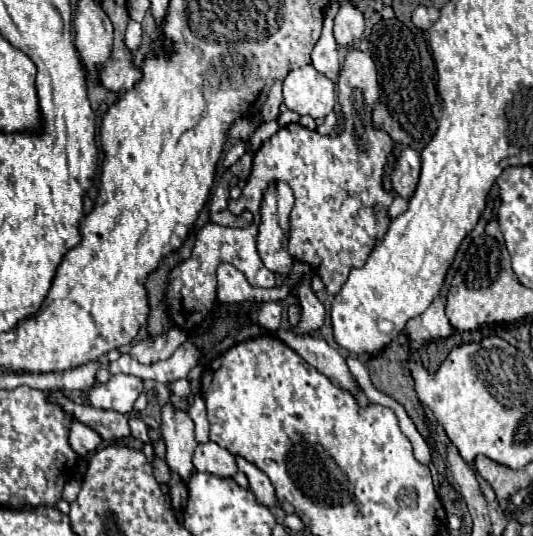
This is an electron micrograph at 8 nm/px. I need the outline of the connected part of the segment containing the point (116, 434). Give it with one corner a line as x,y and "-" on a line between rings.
51,390
49,398
55,404
61,404
61,408
65,408
65,412
69,412
69,416
73,416
73,418
77,416
79,422
93,428
103,440
119,440
119,438
125,438
131,434
125,414
119,414
113,410
99,410
89,404
77,404
71,398
67,398
61,390

